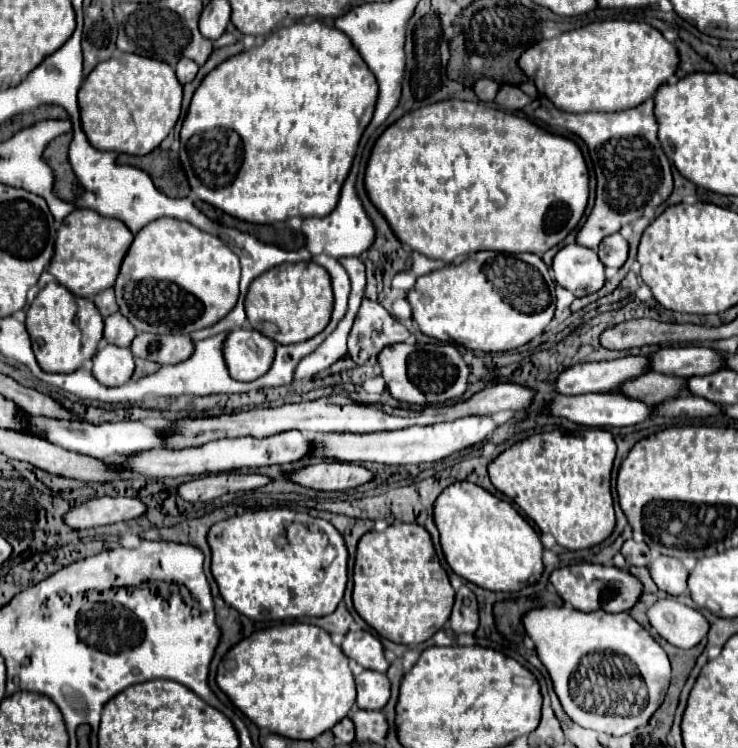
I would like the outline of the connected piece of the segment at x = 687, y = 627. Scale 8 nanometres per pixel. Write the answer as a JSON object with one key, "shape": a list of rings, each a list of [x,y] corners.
{"shape":[[[659,598],[653,606],[649,606],[647,618],[661,638],[685,650],[697,646],[709,632],[709,622],[701,612],[673,598]]]}

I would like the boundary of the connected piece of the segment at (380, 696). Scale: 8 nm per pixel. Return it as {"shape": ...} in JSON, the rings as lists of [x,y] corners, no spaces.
{"shape":[[[363,670],[355,678],[357,688],[357,706],[363,710],[381,710],[389,696],[391,696],[391,684],[385,674]]]}

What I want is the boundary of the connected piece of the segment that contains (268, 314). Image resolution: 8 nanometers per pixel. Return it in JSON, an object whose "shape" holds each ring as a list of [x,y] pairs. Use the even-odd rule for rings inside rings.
{"shape":[[[315,262],[281,264],[255,278],[245,296],[245,312],[253,330],[277,344],[297,344],[319,334],[333,310],[331,278]]]}

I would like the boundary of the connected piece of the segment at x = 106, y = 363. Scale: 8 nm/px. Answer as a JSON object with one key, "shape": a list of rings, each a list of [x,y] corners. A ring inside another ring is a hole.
{"shape":[[[113,344],[97,347],[97,354],[93,356],[93,376],[103,386],[121,386],[133,374],[133,354],[129,348],[113,346]]]}

